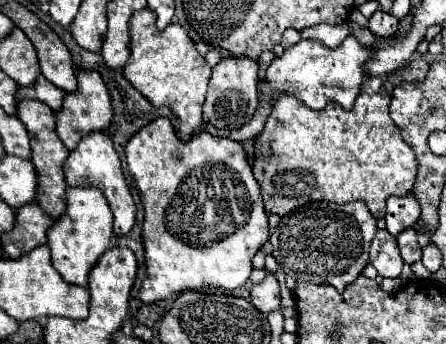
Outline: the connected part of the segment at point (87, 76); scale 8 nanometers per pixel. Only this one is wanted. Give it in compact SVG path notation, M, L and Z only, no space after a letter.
M79 71L77 75L79 89L75 93L67 93L63 101L63 109L55 113L57 119L57 135L65 143L69 151L73 151L83 137L87 137L93 131L107 131L113 121L113 107L109 91L97 71Z

